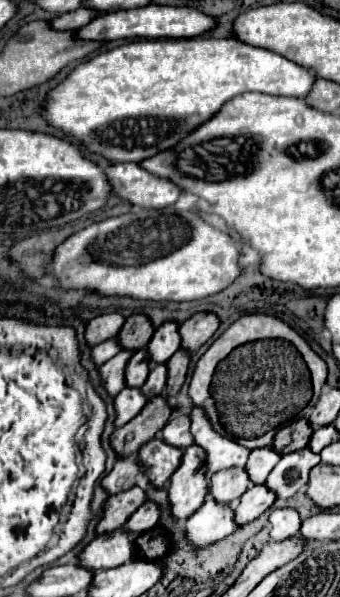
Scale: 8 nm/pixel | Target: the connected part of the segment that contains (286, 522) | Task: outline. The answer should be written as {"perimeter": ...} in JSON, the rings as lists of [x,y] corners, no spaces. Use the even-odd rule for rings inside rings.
{"perimeter":[[[278,508],[270,514],[270,536],[272,540],[286,540],[300,532],[300,516],[294,508]]]}

